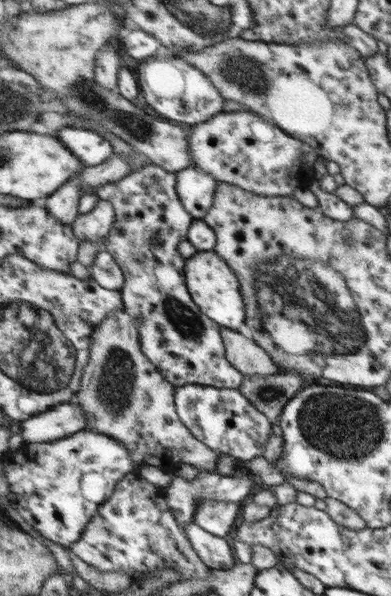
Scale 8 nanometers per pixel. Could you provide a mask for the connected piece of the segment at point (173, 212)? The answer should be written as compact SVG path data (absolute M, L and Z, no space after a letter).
M150 161L127 177L102 185L95 193L100 199L110 201L116 211L116 220L105 241L105 249L113 255L123 270L125 283L120 292L127 313L138 322L143 353L176 388L197 384L239 390L246 376L227 360L223 328L202 313L186 284L187 259L179 254L177 247L181 241L188 239L188 232L195 218L187 211L178 194L177 174Z

